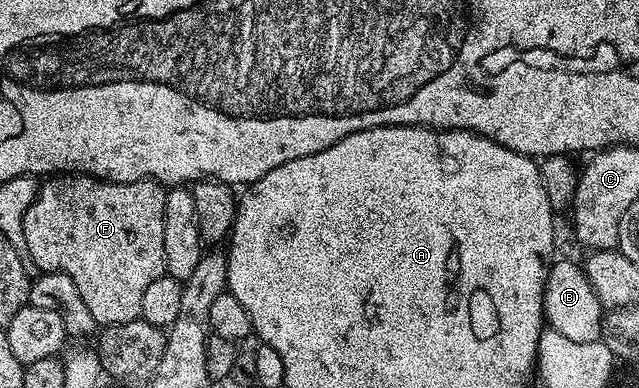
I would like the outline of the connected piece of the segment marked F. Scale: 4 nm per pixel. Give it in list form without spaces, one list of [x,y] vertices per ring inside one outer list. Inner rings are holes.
[[[69,173],[66,175],[51,175],[40,184],[39,194],[33,199],[29,211],[25,211],[23,220],[23,234],[25,235],[26,256],[30,264],[36,265],[36,270],[45,273],[64,273],[73,279],[73,284],[77,287],[77,292],[89,307],[93,315],[96,326],[106,327],[108,325],[120,325],[130,321],[140,320],[144,316],[145,310],[141,307],[141,299],[145,295],[145,290],[149,288],[149,283],[153,279],[164,276],[167,272],[165,267],[165,199],[167,189],[160,182],[154,179],[146,181],[109,181],[106,179],[96,179],[88,177],[82,173]]]

